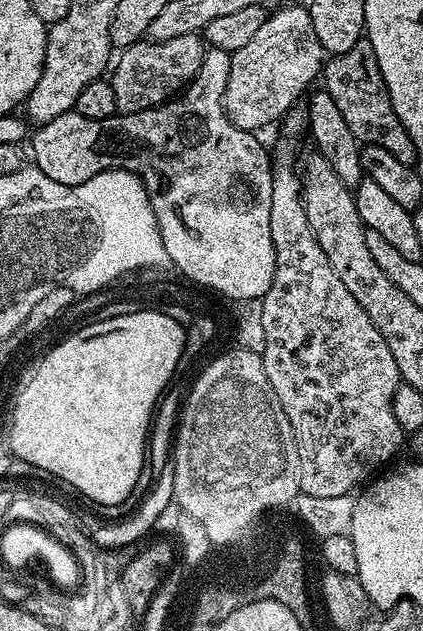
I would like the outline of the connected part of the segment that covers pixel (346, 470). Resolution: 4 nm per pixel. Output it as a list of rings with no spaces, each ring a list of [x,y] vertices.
[[[282,145],[273,150],[272,168],[270,226],[272,243],[276,247],[276,271],[272,287],[260,301],[266,344],[261,354],[264,375],[268,375],[276,399],[280,399],[280,407],[284,407],[284,415],[288,415],[288,423],[292,423],[292,435],[300,455],[298,486],[301,492],[320,499],[353,494],[383,468],[381,465],[385,461],[397,455],[404,440],[394,414],[394,396],[400,384],[396,359],[392,359],[384,335],[376,331],[376,323],[372,323],[364,307],[352,299],[352,291],[340,283],[340,275],[336,275],[332,263],[328,263],[328,255],[324,255],[320,243],[316,243],[312,227],[308,227],[308,215],[302,202],[302,178],[299,166],[294,166],[292,146]]]

